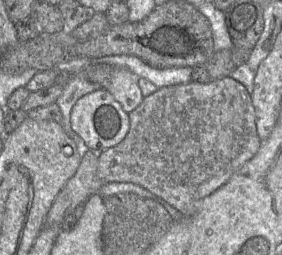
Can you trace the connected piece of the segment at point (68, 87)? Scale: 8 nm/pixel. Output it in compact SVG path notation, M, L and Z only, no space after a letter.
M75 74L66 80L66 83L63 85L62 94L56 100L62 114L62 127L75 142L81 157L89 149L82 138L80 138L71 127L71 110L78 99L99 89L101 89L99 84L87 80L82 74Z

